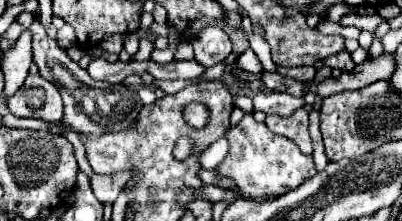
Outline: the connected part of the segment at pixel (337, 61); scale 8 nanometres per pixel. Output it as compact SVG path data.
M346 50L346 52L340 52L338 56L332 56L332 58L326 58L324 60L324 64L326 66L330 66L330 68L338 68L340 72L350 72L356 64L352 62L352 58L350 58L350 52Z

